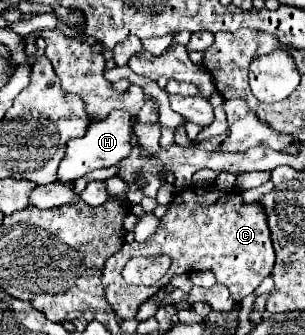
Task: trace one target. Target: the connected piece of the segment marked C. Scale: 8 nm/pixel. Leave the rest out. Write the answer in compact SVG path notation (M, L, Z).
M214 186L208 188L186 188L178 192L172 200L170 210L162 216L160 230L148 242L124 242L122 250L106 262L104 268L104 292L106 300L114 308L118 316L134 316L124 314L136 312L140 306L138 290L124 290L122 270L124 264L134 256L150 256L150 254L168 254L172 258L172 266L168 274L162 278L160 286L166 286L170 278L184 272L204 272L210 270L216 276L218 284L224 284L236 302L242 302L244 296L252 294L260 282L274 268L274 248L270 240L270 230L266 224L266 214L258 202L244 204L242 194L236 190L222 192Z

